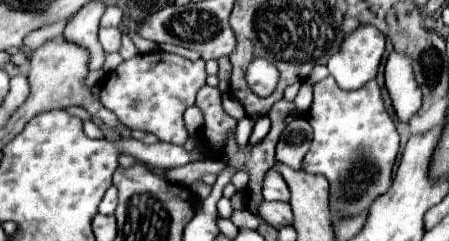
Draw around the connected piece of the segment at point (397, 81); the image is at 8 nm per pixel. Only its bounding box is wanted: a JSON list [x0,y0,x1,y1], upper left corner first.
[384,51,422,123]

